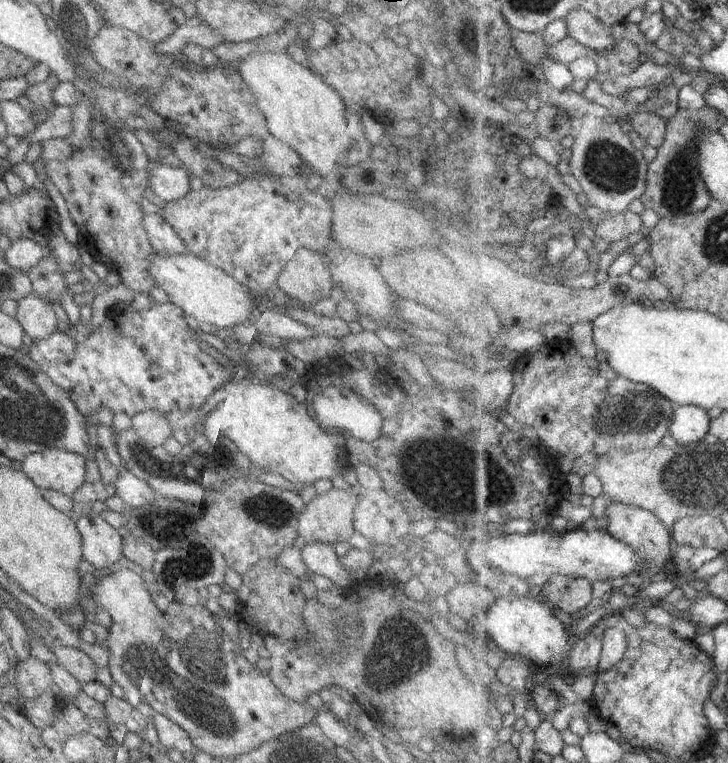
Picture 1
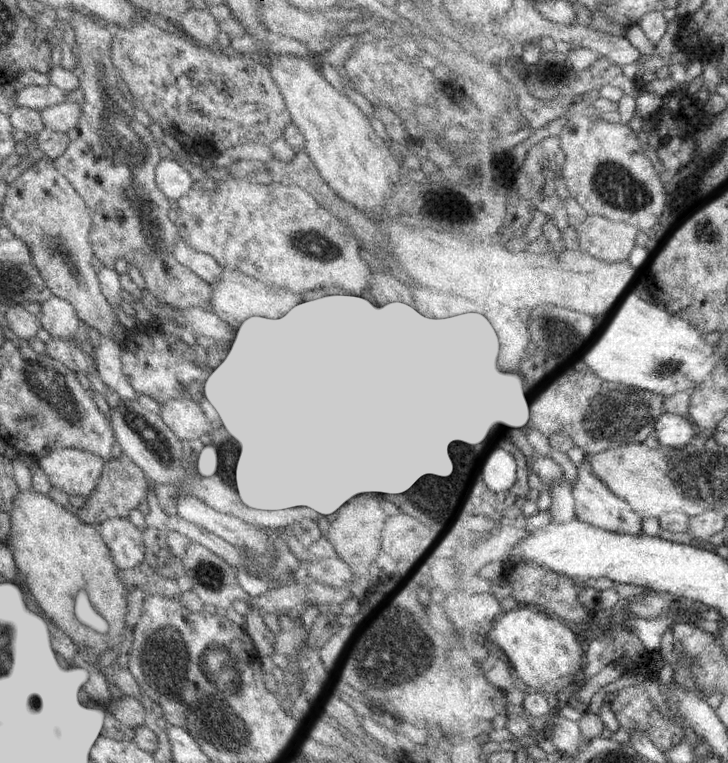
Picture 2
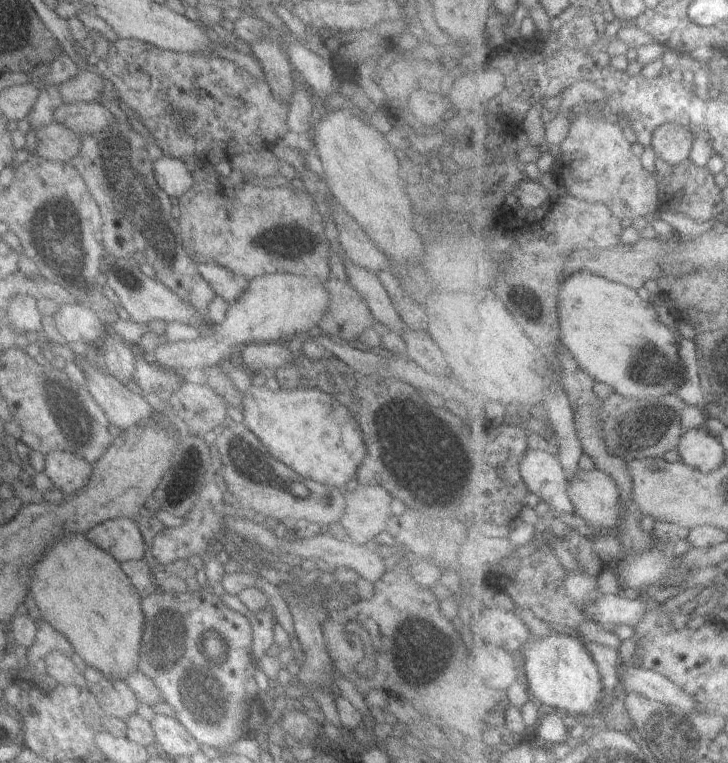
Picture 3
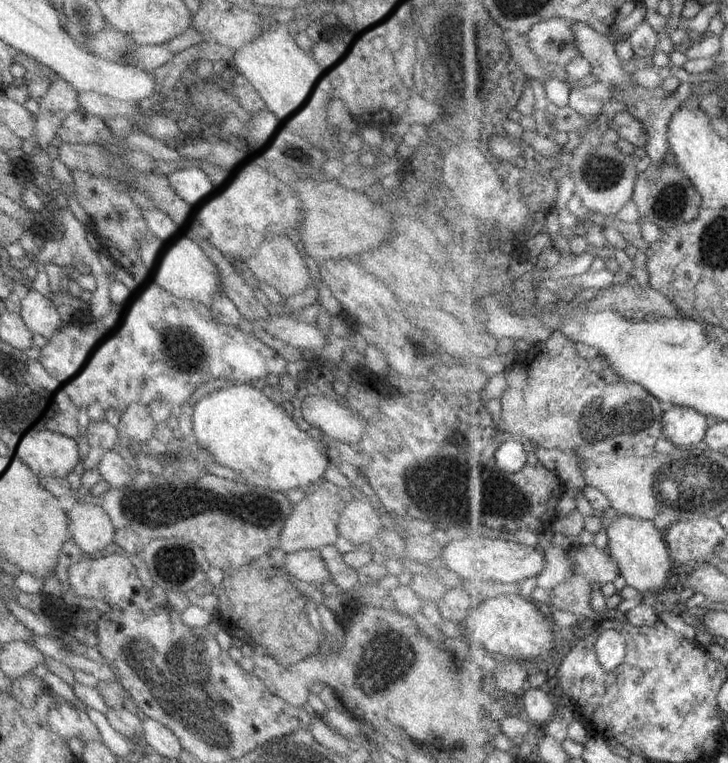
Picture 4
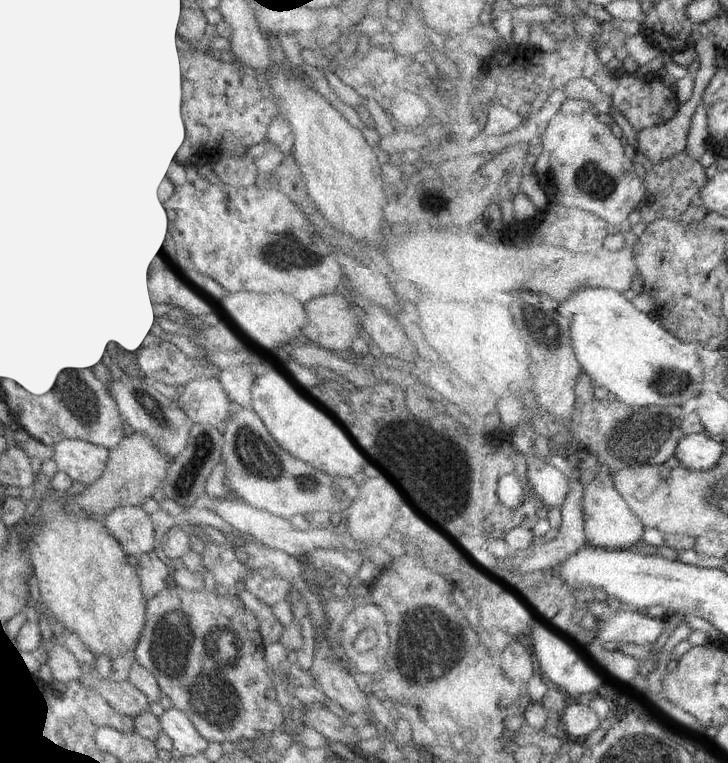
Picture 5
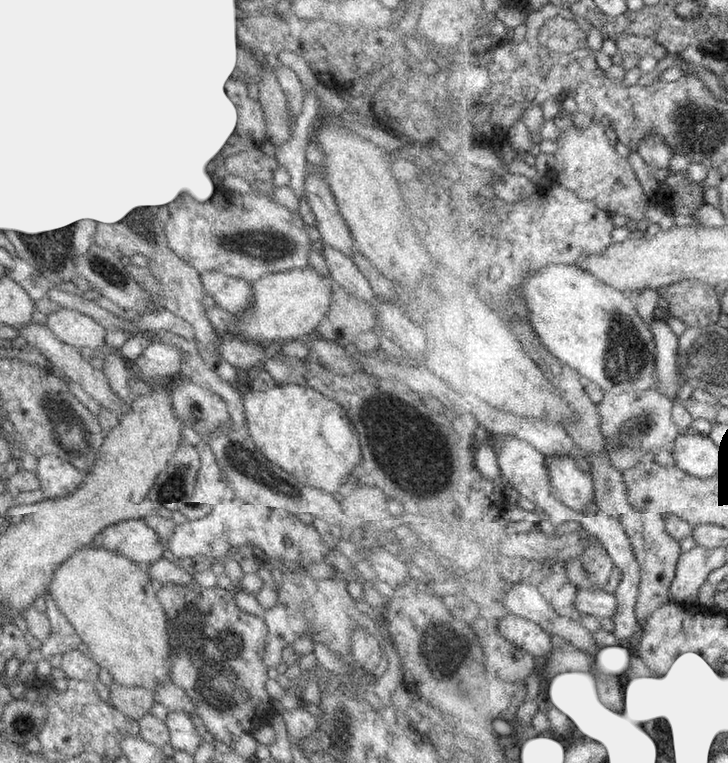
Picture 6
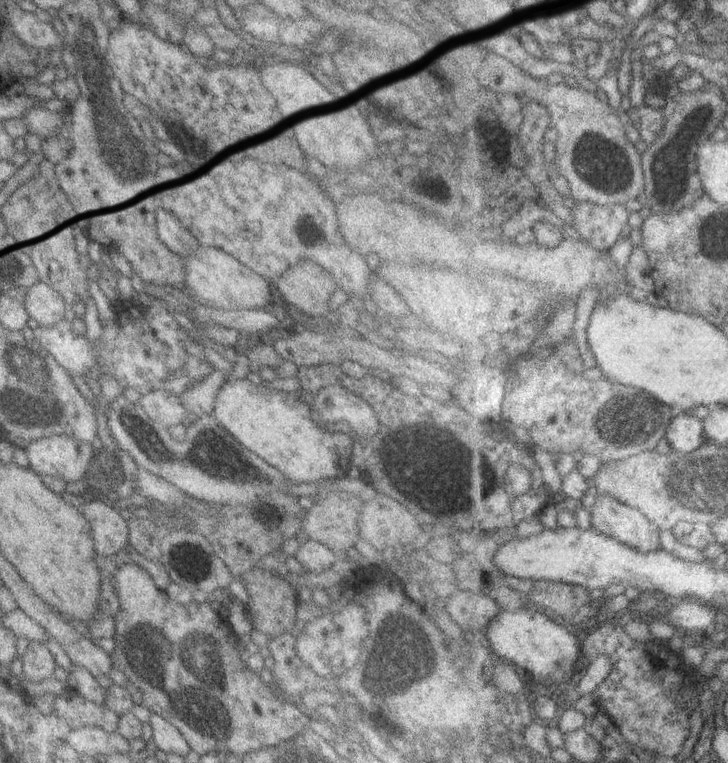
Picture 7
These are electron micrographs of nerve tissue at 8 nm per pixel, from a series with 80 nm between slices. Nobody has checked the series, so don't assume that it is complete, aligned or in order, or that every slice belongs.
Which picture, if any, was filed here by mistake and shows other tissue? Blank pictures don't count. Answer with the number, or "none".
none

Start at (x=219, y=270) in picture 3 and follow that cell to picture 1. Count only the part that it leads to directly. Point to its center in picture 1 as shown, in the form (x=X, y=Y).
(x=164, y=240)

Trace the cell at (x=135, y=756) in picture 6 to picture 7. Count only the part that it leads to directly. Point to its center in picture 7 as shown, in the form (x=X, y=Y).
(x=91, y=741)

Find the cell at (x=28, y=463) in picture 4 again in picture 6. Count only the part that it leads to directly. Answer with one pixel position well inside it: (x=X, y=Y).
(x=57, y=478)

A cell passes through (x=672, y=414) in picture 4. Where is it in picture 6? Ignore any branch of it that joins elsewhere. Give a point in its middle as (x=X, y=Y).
(x=699, y=454)

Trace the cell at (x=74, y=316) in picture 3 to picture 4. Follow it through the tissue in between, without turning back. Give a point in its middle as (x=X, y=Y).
(x=40, y=314)

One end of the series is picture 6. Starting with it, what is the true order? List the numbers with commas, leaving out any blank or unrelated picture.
6, 3, 5, 2, 7, 1, 4

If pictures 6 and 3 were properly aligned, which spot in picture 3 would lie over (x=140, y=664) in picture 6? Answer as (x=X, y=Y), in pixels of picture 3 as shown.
(x=128, y=664)

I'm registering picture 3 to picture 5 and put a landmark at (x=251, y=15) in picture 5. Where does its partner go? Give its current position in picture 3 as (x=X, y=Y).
(x=263, y=12)

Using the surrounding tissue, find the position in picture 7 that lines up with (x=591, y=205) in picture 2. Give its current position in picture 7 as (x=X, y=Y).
(x=575, y=184)

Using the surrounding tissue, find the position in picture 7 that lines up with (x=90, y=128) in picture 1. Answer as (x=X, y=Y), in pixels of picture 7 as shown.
(x=96, y=129)

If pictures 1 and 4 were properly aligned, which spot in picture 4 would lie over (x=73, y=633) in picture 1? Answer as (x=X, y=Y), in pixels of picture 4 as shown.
(x=65, y=615)

